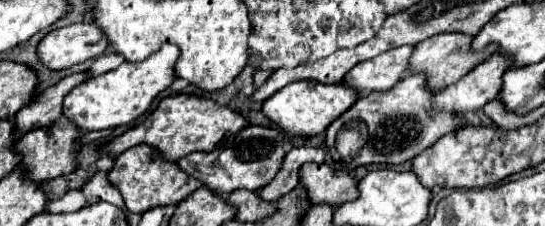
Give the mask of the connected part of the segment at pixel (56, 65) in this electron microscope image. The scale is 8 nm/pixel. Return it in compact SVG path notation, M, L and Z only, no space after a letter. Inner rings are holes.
M81 22L51 30L39 42L39 58L47 68L61 70L93 60L107 48L107 34L99 26L95 22Z

